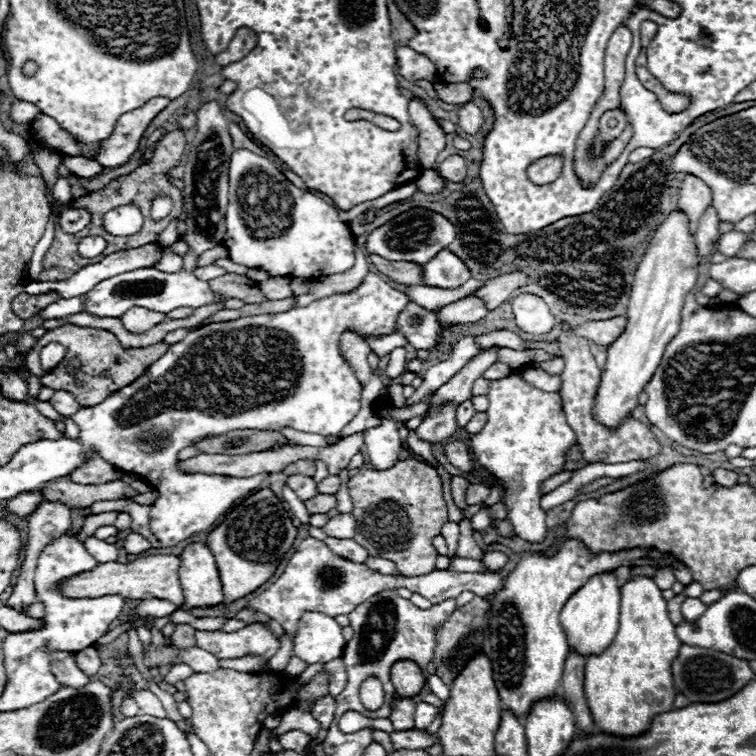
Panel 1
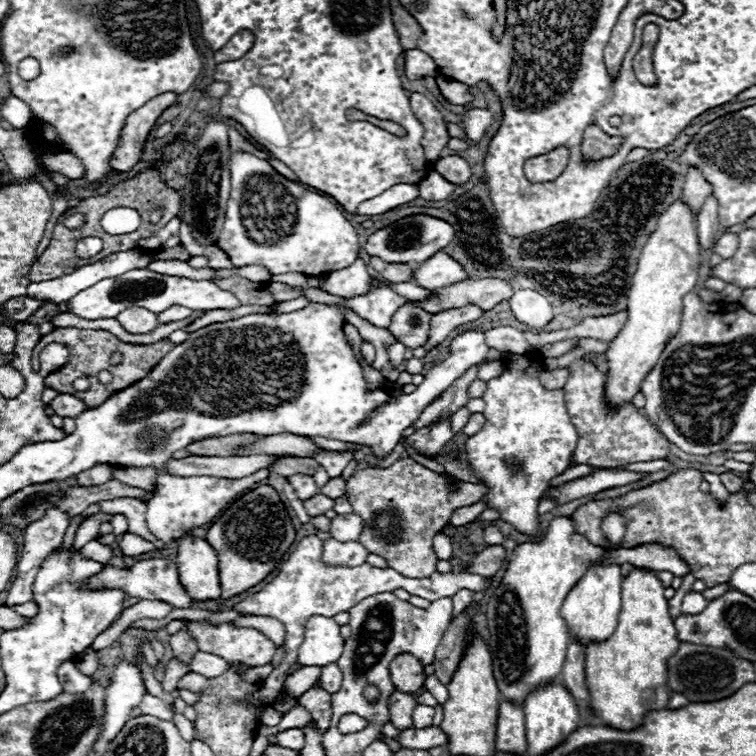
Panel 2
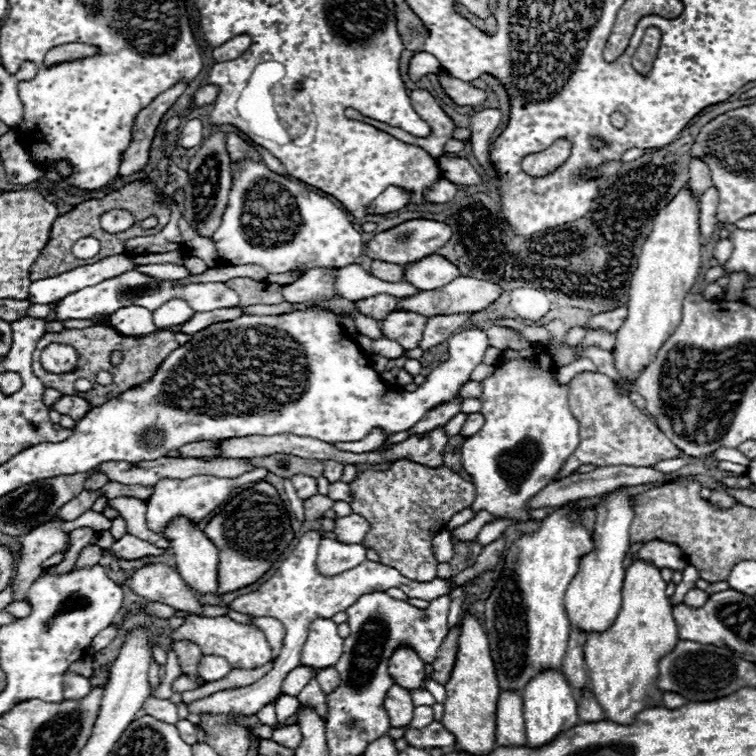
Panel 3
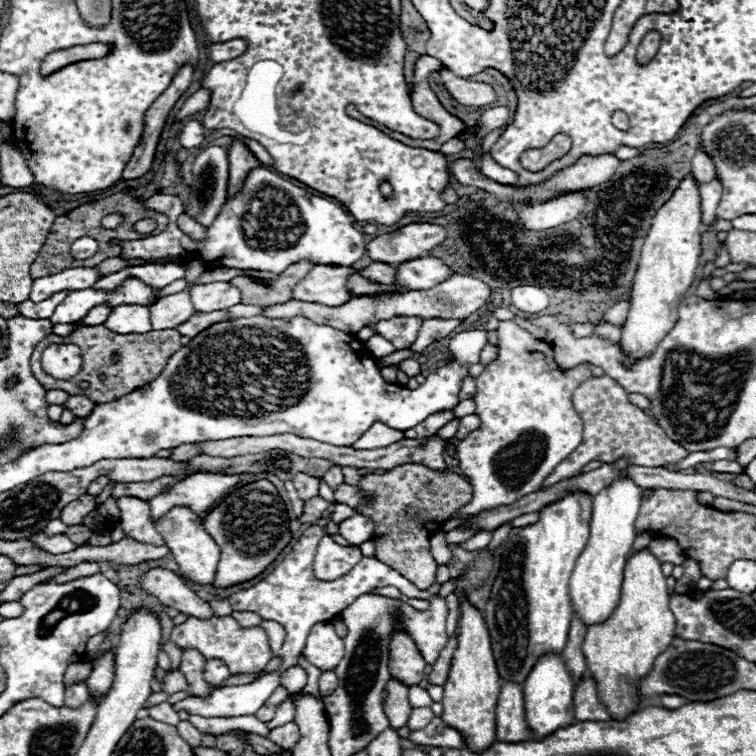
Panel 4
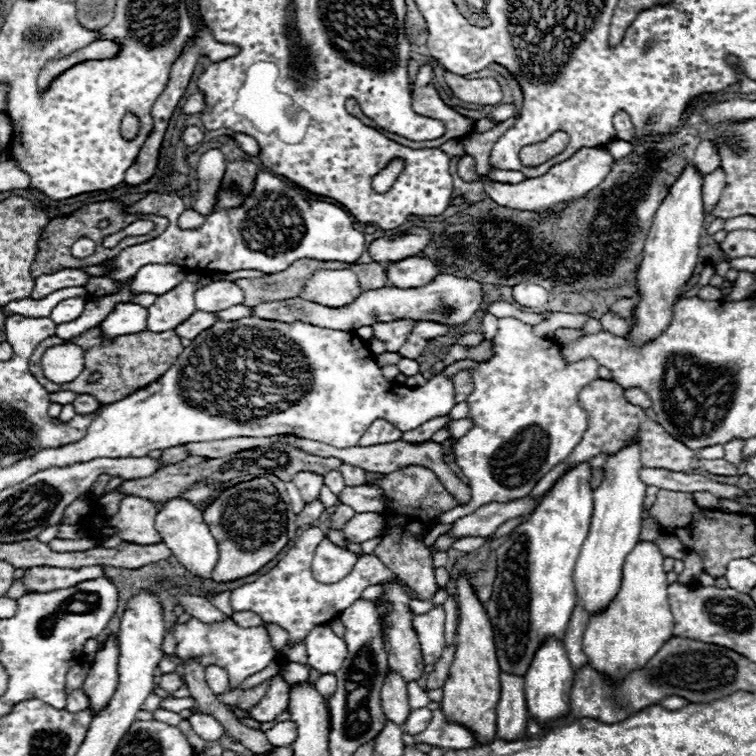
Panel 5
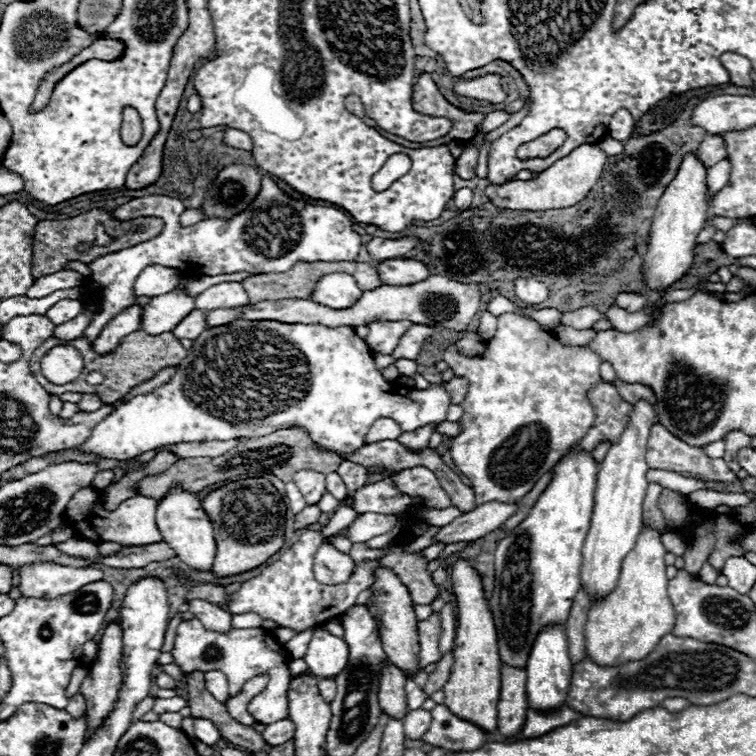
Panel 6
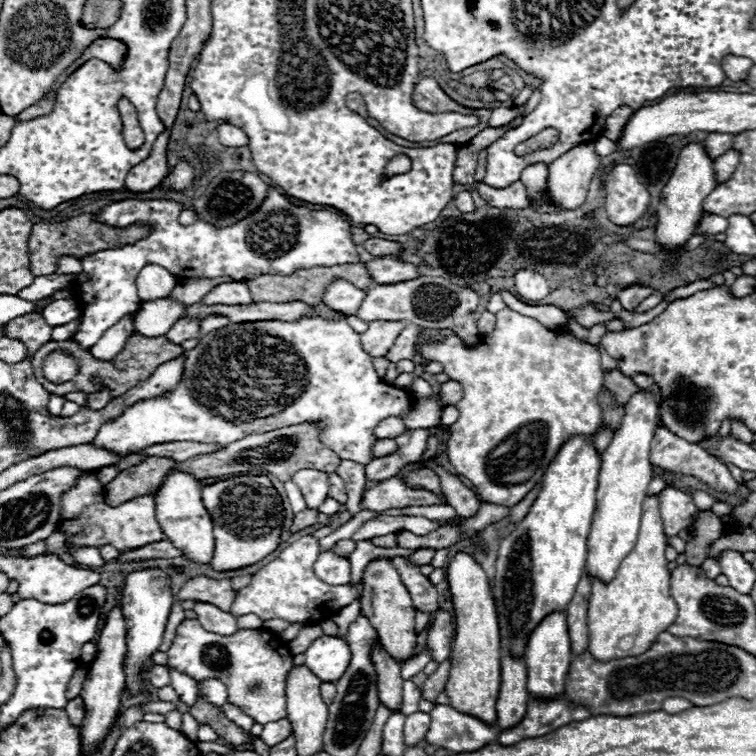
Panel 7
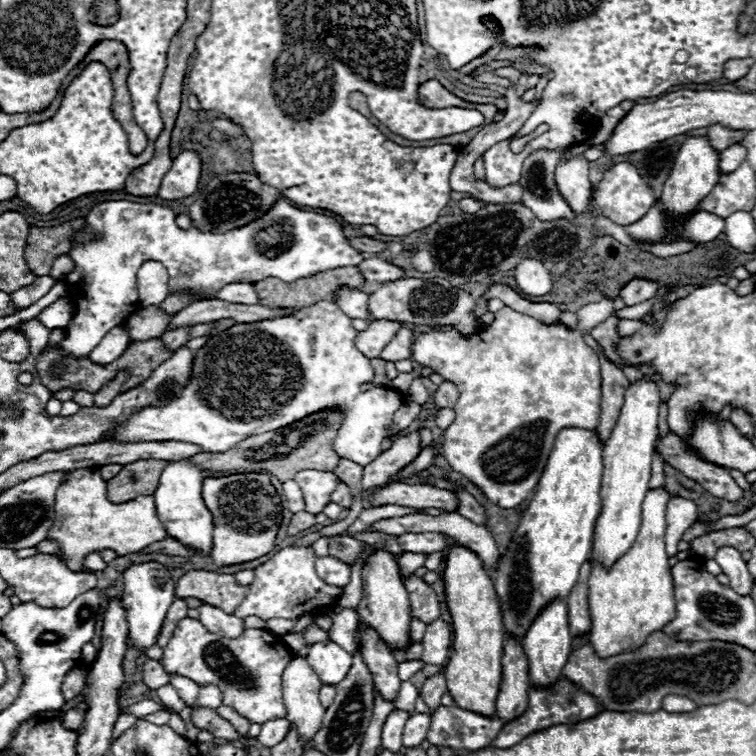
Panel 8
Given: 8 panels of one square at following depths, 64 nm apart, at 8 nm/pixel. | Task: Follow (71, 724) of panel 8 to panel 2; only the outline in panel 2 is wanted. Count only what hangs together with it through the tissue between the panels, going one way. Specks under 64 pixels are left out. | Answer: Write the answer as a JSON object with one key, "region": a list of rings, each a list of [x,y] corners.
{"region":[[[74,662],[62,664],[62,668],[58,668],[58,676],[60,676],[60,684],[62,684],[64,692],[68,692],[68,694],[82,694],[92,684],[92,678],[80,674],[78,668],[74,666]]]}

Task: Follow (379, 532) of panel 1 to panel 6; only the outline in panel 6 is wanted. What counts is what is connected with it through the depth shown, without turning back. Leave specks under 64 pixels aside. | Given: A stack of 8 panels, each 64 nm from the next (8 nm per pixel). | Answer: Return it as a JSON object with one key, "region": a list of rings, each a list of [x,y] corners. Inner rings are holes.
{"region":[[[414,466],[414,468],[394,472],[392,480],[400,488],[400,492],[410,494],[410,496],[424,496],[428,500],[426,506],[430,506],[430,508],[452,506],[448,494],[442,490],[434,472],[424,466]],[[396,542],[384,550],[388,554],[380,560],[380,564],[392,568],[400,580],[410,590],[414,604],[432,604],[438,596],[438,586],[432,582],[432,576],[426,572],[426,560],[418,554],[406,554],[404,544]]]}

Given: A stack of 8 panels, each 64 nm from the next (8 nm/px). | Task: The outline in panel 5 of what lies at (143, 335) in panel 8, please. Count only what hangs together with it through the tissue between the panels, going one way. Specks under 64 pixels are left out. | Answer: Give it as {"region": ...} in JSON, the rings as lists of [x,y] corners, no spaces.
{"region":[[[190,272],[178,288],[172,292],[166,292],[164,296],[158,296],[152,306],[148,306],[148,318],[146,318],[146,328],[148,332],[166,332],[174,330],[178,324],[182,324],[194,308],[194,284],[198,280],[198,272]]]}

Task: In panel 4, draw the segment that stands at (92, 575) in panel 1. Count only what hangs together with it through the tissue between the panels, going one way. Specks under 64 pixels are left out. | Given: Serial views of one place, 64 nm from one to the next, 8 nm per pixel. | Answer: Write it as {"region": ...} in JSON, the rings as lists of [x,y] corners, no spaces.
{"region":[[[154,568],[142,578],[142,588],[160,598],[166,606],[176,608],[188,616],[208,620],[216,616],[202,598],[198,598],[174,572],[164,568]]]}

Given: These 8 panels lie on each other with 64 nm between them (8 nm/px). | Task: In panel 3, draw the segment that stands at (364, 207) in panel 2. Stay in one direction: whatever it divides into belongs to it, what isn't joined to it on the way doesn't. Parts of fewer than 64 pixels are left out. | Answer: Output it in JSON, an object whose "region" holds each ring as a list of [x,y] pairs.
{"region":[[[389,186],[368,207],[368,212],[382,215],[392,212],[392,210],[399,210],[404,207],[404,204],[407,204],[409,198],[409,192],[396,186]]]}

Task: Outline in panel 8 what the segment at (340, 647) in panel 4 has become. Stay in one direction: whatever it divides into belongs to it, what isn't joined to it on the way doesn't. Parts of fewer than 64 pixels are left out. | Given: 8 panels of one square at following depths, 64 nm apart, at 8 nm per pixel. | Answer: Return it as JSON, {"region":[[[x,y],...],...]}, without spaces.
{"region":[[[326,640],[326,642],[316,642],[310,646],[308,662],[320,676],[322,684],[336,686],[338,682],[346,678],[348,668],[352,666],[352,656],[346,650],[342,650],[338,644],[334,644],[332,640]]]}

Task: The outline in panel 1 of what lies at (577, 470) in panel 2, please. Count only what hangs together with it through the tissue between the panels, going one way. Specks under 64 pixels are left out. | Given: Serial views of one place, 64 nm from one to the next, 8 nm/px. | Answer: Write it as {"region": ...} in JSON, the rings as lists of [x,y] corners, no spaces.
{"region":[[[562,471],[554,476],[551,476],[542,483],[541,493],[544,495],[555,490],[558,486],[567,482],[573,473],[573,471]]]}

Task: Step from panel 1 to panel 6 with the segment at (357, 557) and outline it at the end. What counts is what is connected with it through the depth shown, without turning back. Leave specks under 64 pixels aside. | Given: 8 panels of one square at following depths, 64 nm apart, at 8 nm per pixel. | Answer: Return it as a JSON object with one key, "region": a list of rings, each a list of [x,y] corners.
{"region":[[[322,544],[314,560],[314,576],[322,584],[342,584],[352,576],[354,562],[348,554],[338,552],[332,544]]]}

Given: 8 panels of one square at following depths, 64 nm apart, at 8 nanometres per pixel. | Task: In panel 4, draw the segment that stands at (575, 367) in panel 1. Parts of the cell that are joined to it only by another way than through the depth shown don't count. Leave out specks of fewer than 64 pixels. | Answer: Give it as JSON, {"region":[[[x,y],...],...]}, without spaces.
{"region":[[[608,376],[590,378],[584,384],[580,384],[580,388],[576,388],[572,400],[574,400],[574,408],[580,412],[580,416],[584,420],[582,444],[564,462],[560,462],[556,466],[556,470],[542,482],[540,490],[578,474],[580,468],[584,468],[592,460],[610,464],[622,456],[628,456],[632,460],[632,464],[636,464],[636,466],[656,468],[656,466],[678,464],[690,454],[674,440],[668,440],[664,430],[648,414],[644,414],[644,410],[630,404],[628,392],[616,380],[612,380]]]}

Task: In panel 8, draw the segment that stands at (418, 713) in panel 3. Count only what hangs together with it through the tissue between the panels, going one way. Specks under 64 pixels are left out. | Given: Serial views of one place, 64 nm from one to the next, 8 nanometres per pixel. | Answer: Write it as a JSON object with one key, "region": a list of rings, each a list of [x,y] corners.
{"region":[[[412,714],[406,720],[404,734],[402,734],[402,744],[404,748],[416,748],[426,740],[430,728],[430,716],[428,714]]]}

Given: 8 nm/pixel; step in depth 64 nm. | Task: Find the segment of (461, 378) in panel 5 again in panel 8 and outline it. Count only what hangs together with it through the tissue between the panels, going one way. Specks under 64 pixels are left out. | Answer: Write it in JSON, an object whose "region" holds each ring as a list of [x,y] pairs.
{"region":[[[442,382],[434,394],[434,404],[436,408],[454,408],[458,400],[458,390],[450,382]]]}

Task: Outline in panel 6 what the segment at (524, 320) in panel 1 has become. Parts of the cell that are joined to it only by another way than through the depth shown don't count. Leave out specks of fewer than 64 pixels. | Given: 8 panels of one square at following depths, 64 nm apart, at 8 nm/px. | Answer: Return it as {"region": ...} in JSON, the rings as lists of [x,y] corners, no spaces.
{"region":[[[518,278],[514,282],[514,292],[520,302],[528,302],[528,304],[540,304],[550,294],[548,288],[534,278]]]}

